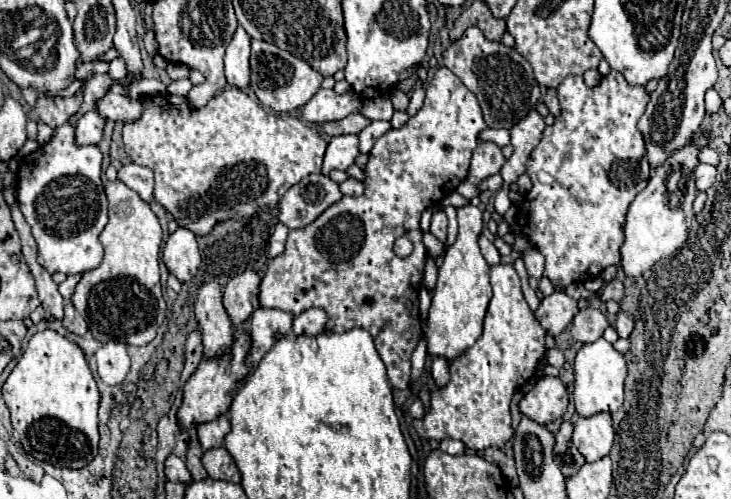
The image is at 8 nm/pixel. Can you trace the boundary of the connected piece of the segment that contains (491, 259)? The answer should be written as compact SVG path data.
M482 234L480 236L480 250L482 250L482 256L486 258L486 262L490 264L490 266L496 266L496 264L500 264L502 260L500 260L500 254L498 254L498 250L494 248L494 244Z

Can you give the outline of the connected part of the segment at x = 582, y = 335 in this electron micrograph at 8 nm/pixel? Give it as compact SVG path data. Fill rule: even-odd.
M584 308L580 310L572 320L572 338L576 342L594 342L602 336L602 332L608 328L606 316L596 308Z

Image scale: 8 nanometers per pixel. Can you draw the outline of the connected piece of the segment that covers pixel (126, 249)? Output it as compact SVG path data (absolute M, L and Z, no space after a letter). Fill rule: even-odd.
M120 180L106 184L106 196L110 202L110 220L100 234L104 260L98 268L82 276L70 302L86 318L96 340L146 346L154 340L166 312L158 268L162 226L152 208Z

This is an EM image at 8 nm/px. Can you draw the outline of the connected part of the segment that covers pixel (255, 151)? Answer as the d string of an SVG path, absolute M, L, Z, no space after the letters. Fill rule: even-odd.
M226 88L204 108L190 108L186 98L158 94L144 100L144 112L138 122L124 124L124 148L134 164L148 166L154 172L154 198L176 218L178 226L202 236L220 220L252 216L260 210L276 208L284 192L308 174L320 174L327 142L308 124L294 116L268 114L246 92Z

